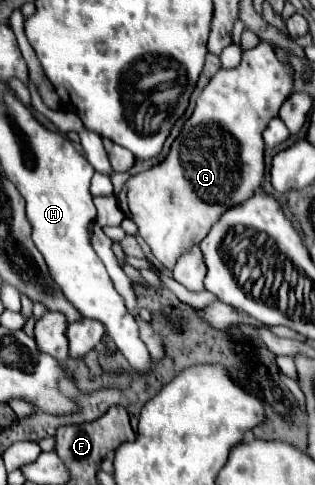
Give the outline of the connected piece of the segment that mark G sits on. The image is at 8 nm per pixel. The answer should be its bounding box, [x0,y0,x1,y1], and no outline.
[125,41,293,269]

